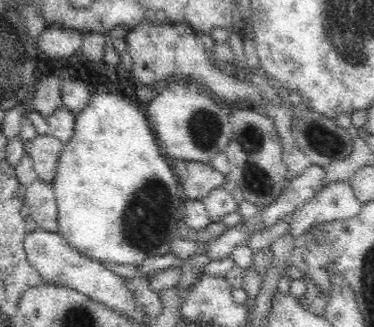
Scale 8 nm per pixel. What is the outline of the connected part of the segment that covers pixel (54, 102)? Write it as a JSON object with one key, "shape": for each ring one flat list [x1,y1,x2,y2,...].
{"shape":[[42,72,35,91,32,92,32,109,47,119,58,108,64,108,61,87,59,78]]}

